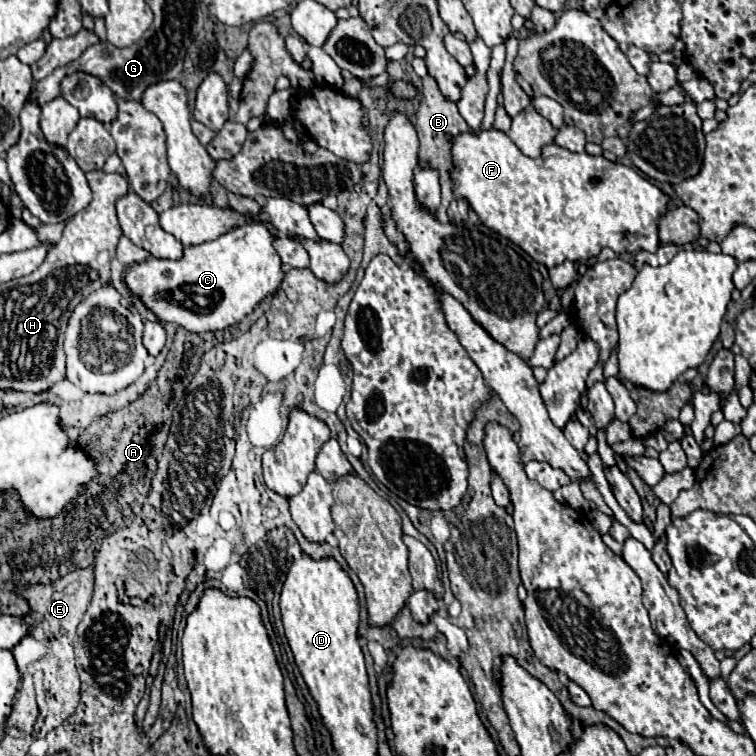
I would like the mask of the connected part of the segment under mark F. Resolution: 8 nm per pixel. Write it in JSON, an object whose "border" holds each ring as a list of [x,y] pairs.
{"border":[[[504,44],[492,50],[492,62],[488,70],[490,92],[486,98],[486,116],[482,120],[480,134],[460,134],[454,138],[452,158],[454,158],[454,194],[468,200],[468,204],[476,210],[480,220],[494,232],[506,236],[514,244],[518,244],[524,252],[528,252],[536,262],[552,268],[566,260],[580,262],[598,256],[604,248],[612,248],[616,254],[636,254],[640,250],[656,252],[660,246],[658,240],[658,224],[662,216],[668,212],[670,198],[650,184],[644,176],[640,176],[634,168],[610,162],[604,156],[576,154],[560,148],[558,144],[548,144],[542,148],[540,158],[528,158],[520,152],[520,148],[500,130],[494,130],[494,112],[496,112],[496,96],[500,92],[500,72],[504,66],[506,48]]]}

